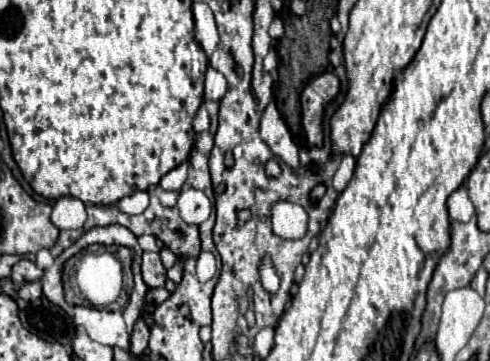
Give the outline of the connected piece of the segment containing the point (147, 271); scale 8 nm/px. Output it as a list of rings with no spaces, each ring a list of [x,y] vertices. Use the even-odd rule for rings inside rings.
[[[144,252],[142,254],[142,280],[148,288],[158,288],[164,286],[166,280],[166,270],[160,262],[158,252]]]

